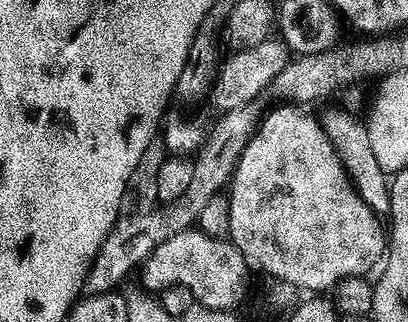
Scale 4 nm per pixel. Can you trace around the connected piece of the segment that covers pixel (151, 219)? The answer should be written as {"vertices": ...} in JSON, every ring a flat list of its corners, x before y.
{"vertices":[[256,104,243,106,223,111,219,115,220,119,213,124,209,134,207,131,202,145,195,151,192,162,194,173,186,192,182,192,178,200,156,204,153,210,148,210,145,214,125,213,117,218,106,240,102,240,102,248,98,248,92,267,88,269,88,278,84,282,84,290,88,294,105,294,107,290,116,290,132,266,139,267,144,259,152,255,154,248,158,248,158,244,170,240,170,236,178,236,178,232,193,229,197,225,202,208,227,187,236,161,244,151,244,145,257,128,258,119,262,114,262,110,258,107]]}

